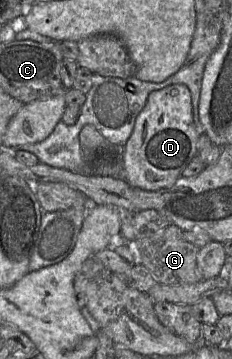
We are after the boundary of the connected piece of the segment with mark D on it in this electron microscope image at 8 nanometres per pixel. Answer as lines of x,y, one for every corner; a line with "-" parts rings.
174,84
152,91
121,150
123,179
130,186
146,191
172,187
197,155
199,137
193,121
191,93
186,85

